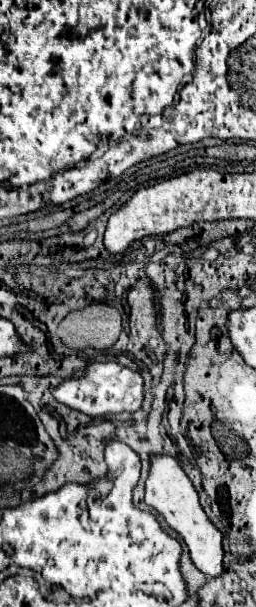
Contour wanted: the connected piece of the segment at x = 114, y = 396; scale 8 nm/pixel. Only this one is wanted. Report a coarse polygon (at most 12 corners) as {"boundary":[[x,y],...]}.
{"boundary":[[91,363],[53,397],[93,418],[137,411],[143,379]]}

